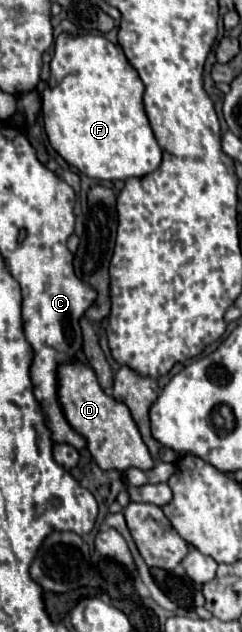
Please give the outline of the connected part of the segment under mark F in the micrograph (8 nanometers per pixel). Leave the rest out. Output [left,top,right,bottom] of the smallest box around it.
[41,33,161,181]

